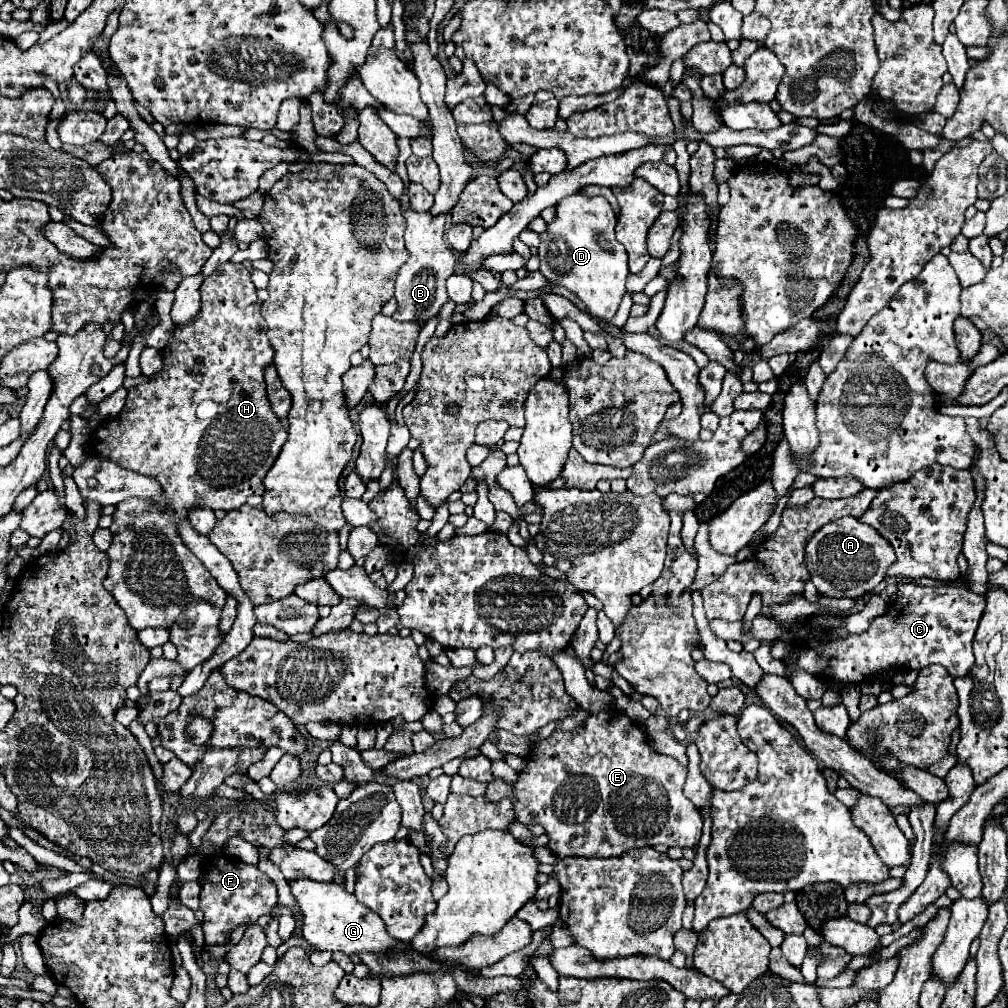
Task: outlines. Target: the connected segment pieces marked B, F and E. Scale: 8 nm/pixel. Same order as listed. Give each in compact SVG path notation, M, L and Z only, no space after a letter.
M404 212L406 218L406 250L410 258L400 268L396 278L396 300L398 310L394 312L396 322L412 322L418 328L422 328L432 316L436 316L444 302L448 302L446 294L446 278L454 274L456 266L456 254L448 244L444 242L444 222L446 216L432 216L430 212L418 214L418 212Z
M222 852L206 856L202 862L202 890L200 890L200 910L204 912L204 940L206 946L222 946L230 940L230 934L238 926L256 924L256 920L268 914L278 902L278 892L272 880L264 876L256 866L244 864L238 858L226 856Z
M606 710L606 712L598 712L598 714L590 714L590 718L586 720L586 726L578 728L576 732L562 732L562 730L556 730L550 738L546 740L540 740L536 744L536 748L532 748L528 760L526 760L526 768L522 772L518 772L518 782L516 784L506 784L502 780L494 780L488 784L488 790L486 790L486 798L496 802L500 798L510 798L512 804L514 804L514 812L516 812L516 820L522 822L522 824L540 824L544 826L546 830L546 836L548 836L548 850L558 858L566 858L566 856L600 856L600 858L612 858L612 856L620 856L624 852L628 852L630 848L642 848L642 846L676 846L676 848L692 848L698 844L700 840L700 830L702 830L702 816L698 812L698 808L684 796L682 792L682 786L686 782L686 768L678 764L676 758L672 756L664 756L664 754L658 754L650 748L648 744L648 738L646 738L646 732L644 728L630 720L624 712L620 710Z

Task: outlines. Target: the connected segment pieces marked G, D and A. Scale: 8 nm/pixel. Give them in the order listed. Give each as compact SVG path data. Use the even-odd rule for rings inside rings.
M298 876L296 880L290 880L288 884L300 908L302 936L308 944L320 950L344 952L348 956L360 954L360 952L372 952L376 956L386 956L398 944L398 940L394 940L386 932L382 918L370 908L362 906L354 894L346 892L344 886L314 882L314 880L308 880L306 876Z
M568 196L556 204L556 216L546 226L548 230L540 234L538 244L540 272L550 282L574 292L594 316L610 320L626 294L624 284L630 272L624 246L614 236L616 216L608 200L602 196Z
M852 516L838 518L822 526L806 544L806 566L810 570L812 584L816 586L818 594L826 598L860 598L872 592L886 578L886 572L894 562L896 562L896 554L892 552L892 546L888 544L888 540L884 540L872 526L862 524L858 518L852 518Z

